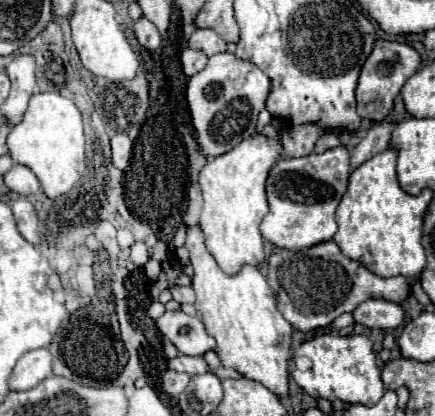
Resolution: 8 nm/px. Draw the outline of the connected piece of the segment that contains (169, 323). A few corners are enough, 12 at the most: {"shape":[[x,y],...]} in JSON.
{"shape":[[165,311],[155,323],[183,355],[205,355],[215,341],[199,317]]}

